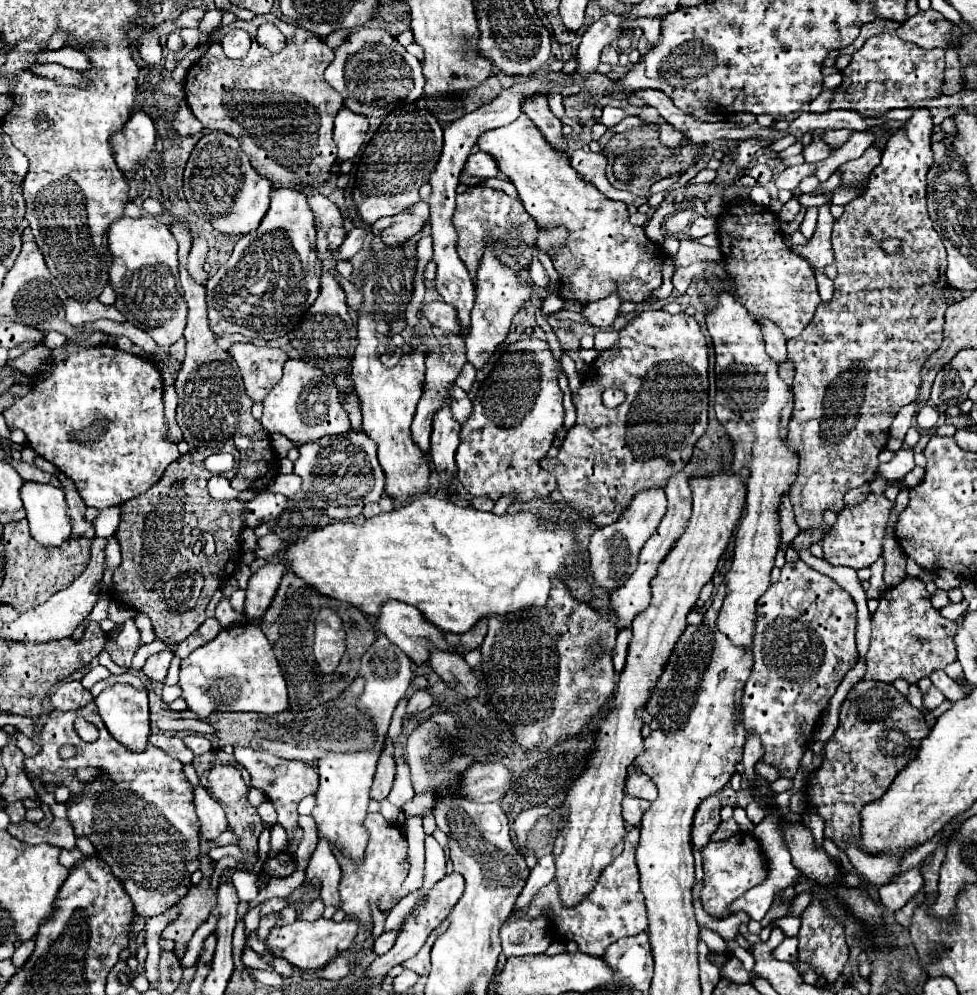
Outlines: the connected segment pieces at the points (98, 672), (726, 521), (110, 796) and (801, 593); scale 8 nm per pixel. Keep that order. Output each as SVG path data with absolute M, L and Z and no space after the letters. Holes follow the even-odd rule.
M95 666L95 668L91 668L91 670L83 676L81 684L83 684L83 688L91 690L91 686L93 686L95 682L99 682L99 680L103 680L103 678L107 678L107 676L109 676L109 670L107 670L107 668L103 668L103 666Z
M723 472L711 478L693 478L691 480L691 492L693 492L693 516L689 520L689 526L685 534L677 540L673 550L667 554L667 558L659 566L659 574L651 580L651 604L647 610L635 616L631 630L633 638L629 642L625 668L619 676L617 690L613 694L613 708L605 714L605 718L597 726L597 750L593 750L593 758L589 758L589 766L585 766L585 774L573 782L563 806L565 806L565 820L561 820L561 828L553 846L553 858L555 858L555 882L559 884L559 898L565 906L575 906L589 894L605 866L609 866L621 852L623 852L623 840L627 834L625 820L621 816L621 800L625 796L625 774L629 774L629 768L633 760L643 750L643 720L637 718L637 710L645 708L649 698L655 692L657 678L661 676L661 670L665 668L665 662L669 660L669 654L673 652L673 646L677 644L677 638L685 632L687 626L687 614L693 610L701 588L713 578L713 572L717 570L719 558L723 550L729 544L729 538L741 518L743 506L745 506L745 478L741 474Z
M95 702L81 710L51 712L41 734L41 752L35 758L25 758L29 778L41 776L43 784L55 782L67 786L71 794L83 792L79 802L67 802L67 816L75 836L87 836L99 858L121 880L135 904L135 912L143 918L157 916L175 906L191 886L191 874L199 868L199 818L193 806L193 788L183 774L183 766L169 754L147 746L145 752L131 752L111 738ZM83 716L99 728L97 742L83 742L73 722ZM73 744L77 756L63 760L59 748ZM95 766L105 772L105 778L83 784L75 778L77 768Z
M803 560L787 562L781 568L781 578L769 586L769 590L757 602L757 628L753 640L753 670L745 684L743 694L743 724L745 730L755 730L763 742L765 756L761 762L775 766L781 776L793 778L799 762L807 750L813 728L823 712L829 710L829 700L845 674L857 664L855 648L857 608L849 592L837 582L809 568Z

